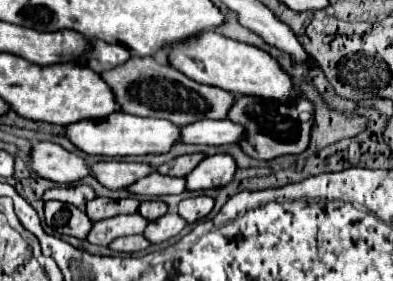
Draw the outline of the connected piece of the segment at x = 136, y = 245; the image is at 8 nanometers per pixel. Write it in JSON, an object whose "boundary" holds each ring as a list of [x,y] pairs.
{"boundary":[[[125,235],[125,237],[117,237],[111,245],[113,251],[125,251],[125,253],[135,253],[135,251],[143,251],[149,247],[149,241],[143,235]]]}

